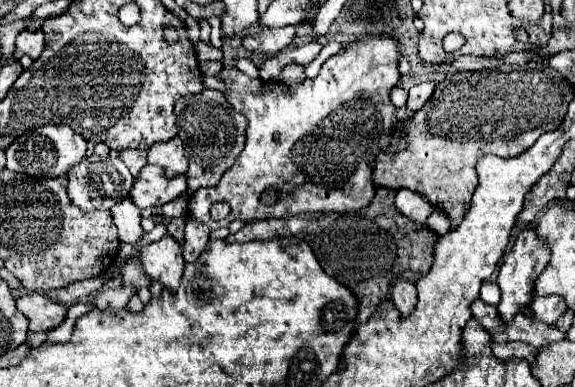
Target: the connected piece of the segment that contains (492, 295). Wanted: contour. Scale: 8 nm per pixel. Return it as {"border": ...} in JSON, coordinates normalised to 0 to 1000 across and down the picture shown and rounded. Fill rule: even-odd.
{"border":[[[842,731],[838,736],[838,747],[835,747],[835,773],[842,778],[842,783],[852,783],[852,788],[866,788],[866,773],[870,773],[870,747],[866,747],[866,736],[863,731]]]}

